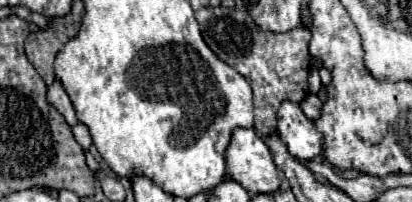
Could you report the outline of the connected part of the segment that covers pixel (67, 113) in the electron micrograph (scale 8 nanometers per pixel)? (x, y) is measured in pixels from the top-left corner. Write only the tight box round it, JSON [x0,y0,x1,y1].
[47,79,77,127]

